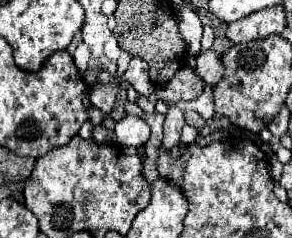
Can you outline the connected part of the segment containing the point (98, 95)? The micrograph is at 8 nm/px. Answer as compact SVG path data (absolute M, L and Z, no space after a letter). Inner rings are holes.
M113 81L109 87L101 87L99 83L95 83L93 89L91 89L91 93L89 93L93 107L101 109L105 115L111 115L111 109L113 109L113 105L115 105L115 95L117 95L117 91L119 91L117 81Z

